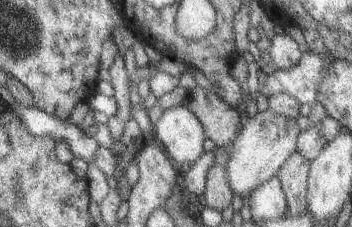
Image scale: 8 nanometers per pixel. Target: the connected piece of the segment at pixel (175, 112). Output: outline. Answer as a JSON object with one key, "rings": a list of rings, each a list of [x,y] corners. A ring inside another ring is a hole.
{"rings":[[[172,106],[163,110],[153,124],[154,141],[164,146],[170,161],[190,164],[202,153],[205,136],[196,117],[185,106]]]}

